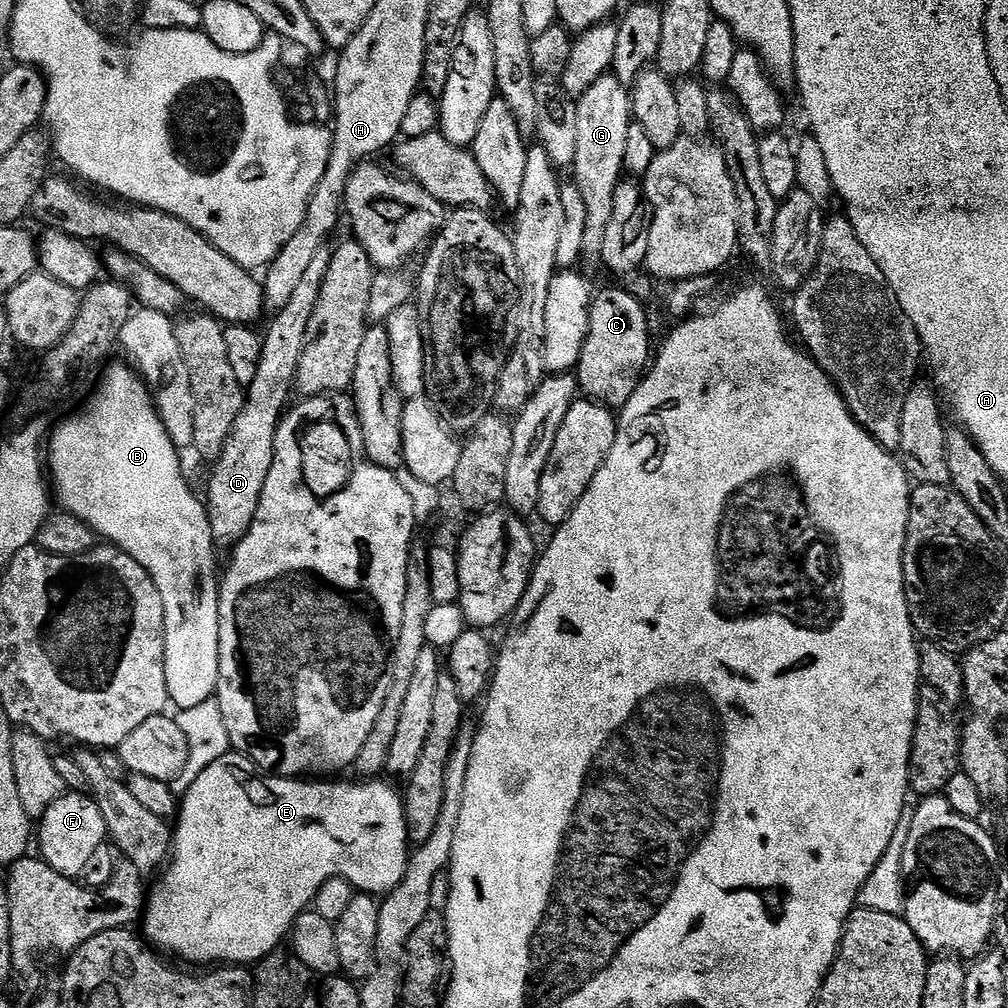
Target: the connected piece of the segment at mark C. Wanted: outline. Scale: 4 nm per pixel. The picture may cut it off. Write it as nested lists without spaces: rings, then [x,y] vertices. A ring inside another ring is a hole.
[[[624,286],[604,288],[601,292],[599,289],[592,298],[586,346],[582,346],[582,358],[576,364],[574,375],[585,397],[613,410],[622,409],[630,402],[650,367],[652,336],[648,333],[648,312],[640,304],[643,304],[641,297]]]

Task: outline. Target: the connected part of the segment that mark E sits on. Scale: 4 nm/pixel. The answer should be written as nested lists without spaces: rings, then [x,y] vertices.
[[[229,750],[225,756],[218,758],[218,762],[206,766],[206,770],[198,774],[198,782],[194,782],[194,786],[183,793],[178,819],[174,824],[170,859],[159,877],[161,880],[157,882],[156,889],[153,892],[151,889],[146,896],[146,907],[142,913],[143,939],[153,949],[173,957],[181,956],[182,959],[189,960],[192,963],[189,965],[192,966],[248,966],[263,960],[265,956],[273,955],[283,940],[285,943],[286,937],[292,931],[293,922],[315,901],[318,890],[322,890],[322,882],[337,876],[346,878],[346,882],[350,882],[353,889],[360,894],[392,892],[406,874],[410,855],[404,797],[399,791],[395,792],[384,778],[364,778],[356,782],[360,784],[351,784],[348,780],[340,779],[344,778],[289,778],[279,774],[265,774],[248,757],[235,750]]]

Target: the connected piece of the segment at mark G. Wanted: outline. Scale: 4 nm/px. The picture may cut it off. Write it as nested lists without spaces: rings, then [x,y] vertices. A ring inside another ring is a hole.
[[[613,74],[598,78],[586,94],[576,100],[578,110],[578,151],[574,154],[570,172],[578,190],[582,190],[582,203],[586,206],[586,238],[584,239],[584,256],[599,257],[602,244],[606,238],[606,228],[610,226],[610,214],[614,212],[614,190],[625,175],[624,159],[626,158],[626,137],[630,135],[630,126],[634,122],[632,97],[629,89]]]

